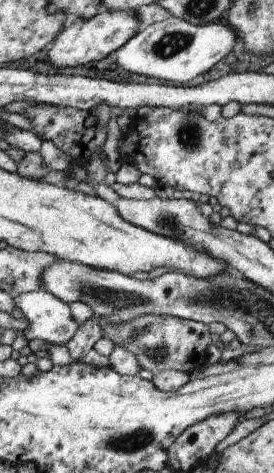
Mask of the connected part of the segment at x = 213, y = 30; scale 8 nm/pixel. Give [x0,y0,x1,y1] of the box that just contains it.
[116,16,240,85]

